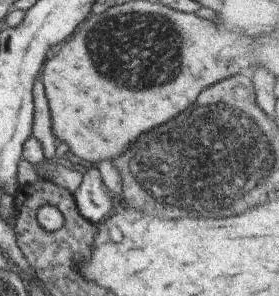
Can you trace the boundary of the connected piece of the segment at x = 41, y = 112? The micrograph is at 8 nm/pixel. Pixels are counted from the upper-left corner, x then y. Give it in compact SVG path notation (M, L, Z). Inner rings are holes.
M39 79L33 84L33 102L35 106L35 118L32 124L32 136L41 144L45 159L54 158L58 143L53 130L51 130L51 110L49 100L43 94L43 84Z

